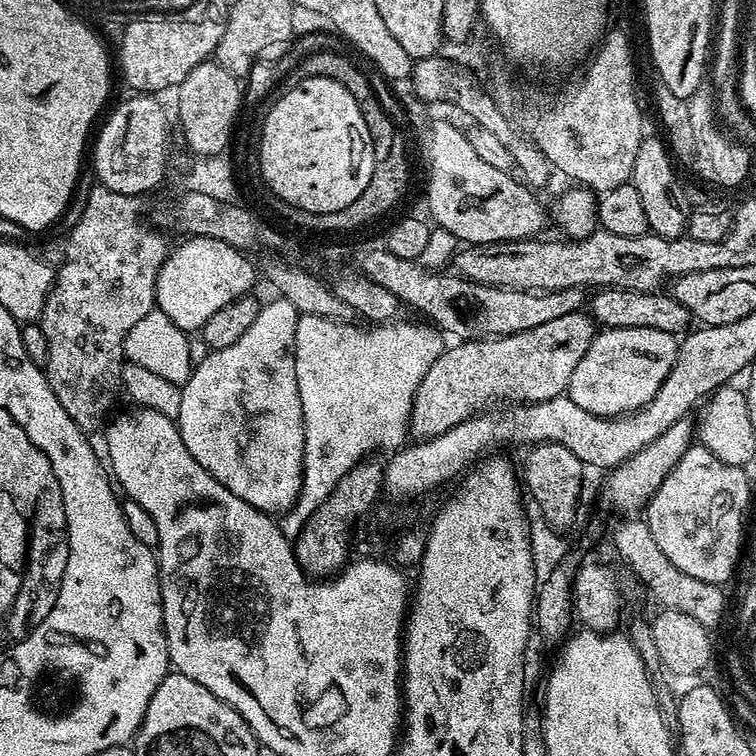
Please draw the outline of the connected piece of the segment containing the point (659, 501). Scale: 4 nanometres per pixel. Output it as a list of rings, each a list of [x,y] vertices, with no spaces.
[[[693,446],[682,454],[678,466],[666,474],[662,486],[646,505],[646,519],[654,542],[682,574],[727,585],[740,560],[740,543],[744,538],[744,511],[752,488],[748,476],[738,464],[727,464],[703,446]]]

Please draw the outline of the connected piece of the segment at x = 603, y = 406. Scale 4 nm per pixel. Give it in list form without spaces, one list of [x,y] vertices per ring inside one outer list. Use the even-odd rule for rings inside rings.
[[[649,328],[603,329],[586,350],[568,383],[567,395],[582,410],[599,416],[624,416],[650,402],[676,361],[678,340],[673,333]]]

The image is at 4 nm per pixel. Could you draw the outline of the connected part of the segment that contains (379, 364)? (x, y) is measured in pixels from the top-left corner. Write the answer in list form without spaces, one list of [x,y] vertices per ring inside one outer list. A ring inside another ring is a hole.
[[[301,316],[298,322],[298,326],[296,327],[296,377],[298,378],[298,394],[302,398],[302,414],[304,415],[304,481],[302,482],[300,493],[294,502],[294,506],[283,513],[278,520],[282,534],[287,540],[294,542],[298,538],[298,534],[304,528],[305,521],[309,520],[314,514],[314,510],[318,510],[318,506],[322,506],[322,502],[331,494],[334,485],[336,485],[351,468],[358,466],[361,460],[376,454],[379,448],[396,450],[409,439],[410,433],[408,430],[408,423],[410,422],[410,414],[412,413],[414,394],[418,390],[422,378],[426,378],[426,370],[430,370],[430,366],[434,366],[434,362],[440,357],[446,344],[445,341],[440,341],[440,339],[442,339],[441,333],[437,331],[431,323],[392,323],[393,322],[380,322],[375,326],[364,326],[368,328],[356,328],[357,325],[355,323],[339,324],[336,320],[327,320],[326,318],[318,318],[317,316]]]

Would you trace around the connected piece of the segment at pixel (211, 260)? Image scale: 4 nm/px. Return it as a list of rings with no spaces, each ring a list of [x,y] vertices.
[[[188,236],[180,245],[169,251],[164,265],[160,268],[156,283],[156,308],[189,334],[203,329],[204,324],[222,306],[234,302],[239,296],[253,291],[252,283],[258,280],[258,272],[252,269],[241,249],[230,246],[218,238],[209,236]]]

